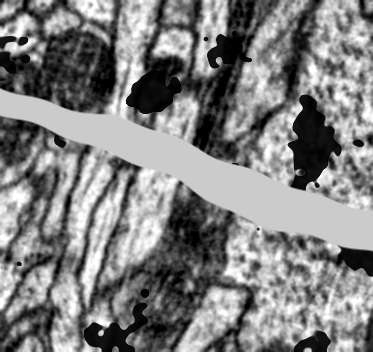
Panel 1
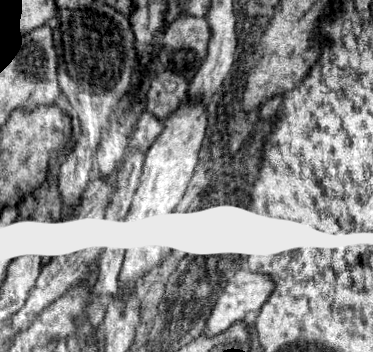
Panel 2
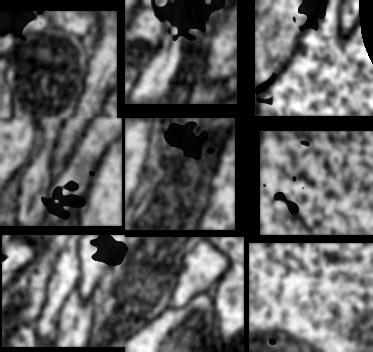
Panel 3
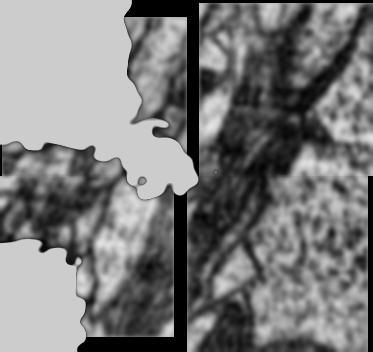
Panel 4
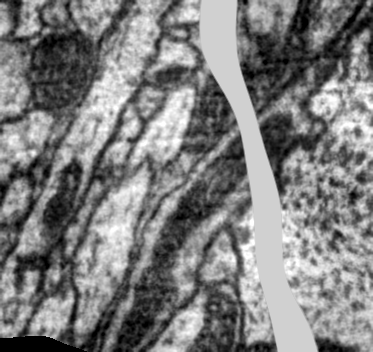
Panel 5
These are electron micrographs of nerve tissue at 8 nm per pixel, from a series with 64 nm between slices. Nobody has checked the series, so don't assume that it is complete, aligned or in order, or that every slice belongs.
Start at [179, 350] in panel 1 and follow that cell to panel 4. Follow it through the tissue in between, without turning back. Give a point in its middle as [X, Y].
[239, 268]

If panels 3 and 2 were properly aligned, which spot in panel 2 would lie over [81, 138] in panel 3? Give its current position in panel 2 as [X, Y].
[124, 144]

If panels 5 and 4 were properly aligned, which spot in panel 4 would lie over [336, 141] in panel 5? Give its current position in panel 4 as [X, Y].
[343, 150]

